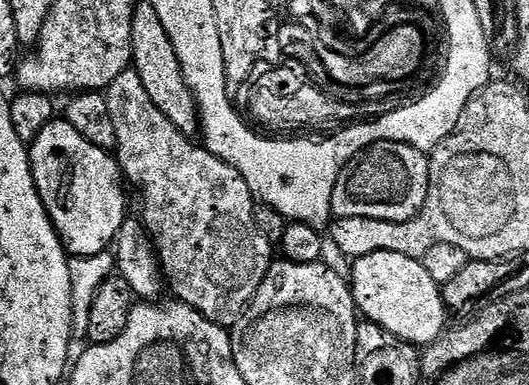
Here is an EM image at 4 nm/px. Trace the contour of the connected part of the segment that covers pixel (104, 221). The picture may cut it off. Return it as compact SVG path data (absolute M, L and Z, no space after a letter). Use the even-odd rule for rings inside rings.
M54 118L47 129L28 148L32 180L48 211L56 235L73 257L96 256L109 251L126 219L120 165L109 153L86 142L74 126L63 118Z

